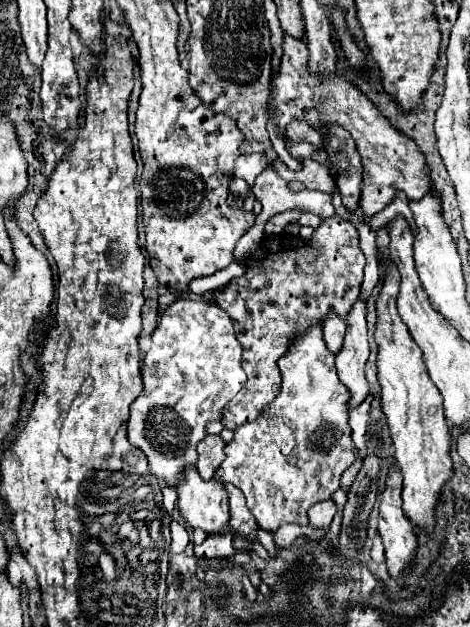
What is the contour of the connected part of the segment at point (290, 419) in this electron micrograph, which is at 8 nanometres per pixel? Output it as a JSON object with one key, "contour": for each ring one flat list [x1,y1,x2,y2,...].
{"contour":[[321,325,311,327,293,341,291,349,279,359,279,371,283,377,281,393,257,421,235,429,233,441,225,445,225,461,217,469,219,481,233,483,243,491,249,511,257,519,259,527,269,533,275,533,283,523,309,525,309,507,331,499,331,495,339,489,343,471,355,461,355,445,351,441,351,427,347,423,349,391,337,377,335,355,325,347]]}

